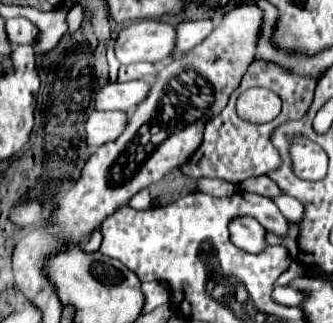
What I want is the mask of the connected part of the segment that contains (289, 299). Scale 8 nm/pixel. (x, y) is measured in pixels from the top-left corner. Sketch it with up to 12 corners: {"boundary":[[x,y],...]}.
{"boundary":[[277,286],[273,300],[285,306],[301,306],[305,292]]}

